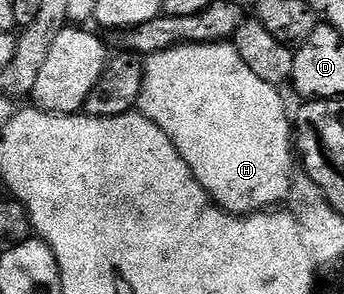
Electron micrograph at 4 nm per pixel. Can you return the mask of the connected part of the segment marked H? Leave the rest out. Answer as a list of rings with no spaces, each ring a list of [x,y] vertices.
[[[228,42],[186,44],[147,55],[138,110],[170,136],[174,148],[216,205],[227,214],[254,214],[279,207],[292,186],[294,126],[280,93],[277,87],[254,76],[235,45]]]

